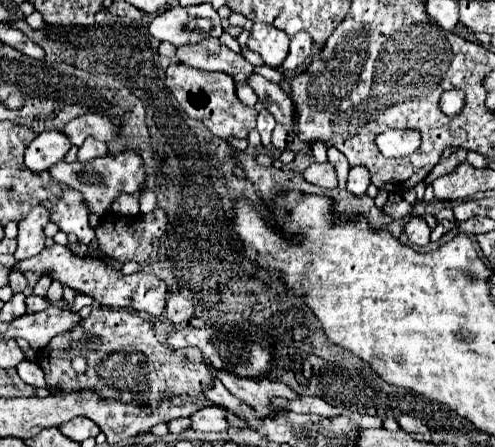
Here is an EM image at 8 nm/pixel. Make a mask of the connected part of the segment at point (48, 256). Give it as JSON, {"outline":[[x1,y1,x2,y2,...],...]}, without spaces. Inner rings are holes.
{"outline":[[53,245,45,247,39,255,33,259,25,259,19,263,21,271,33,271,37,275,43,275,45,271,51,271,51,279,69,285,75,291,81,291,89,297,93,297,99,305,105,307,117,307,117,309,135,309,135,311,145,311,149,315,161,315,165,311,165,299,167,299,167,287,161,279,155,275,137,271,131,275,123,275,119,269,107,265,103,259,95,257,79,257,69,251,65,245]]}

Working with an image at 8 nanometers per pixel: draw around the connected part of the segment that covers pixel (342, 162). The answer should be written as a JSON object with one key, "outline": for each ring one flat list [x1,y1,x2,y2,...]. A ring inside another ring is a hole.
{"outline":[[327,149,327,155,329,155,329,163,331,163,331,165,335,167,335,171,337,171,339,189,345,189,347,173,349,173,349,163,347,163,347,159,345,159,337,149]]}

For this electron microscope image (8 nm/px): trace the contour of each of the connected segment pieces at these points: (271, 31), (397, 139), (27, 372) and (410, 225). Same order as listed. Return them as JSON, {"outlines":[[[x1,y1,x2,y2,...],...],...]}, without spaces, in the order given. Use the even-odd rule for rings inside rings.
{"outlines":[[[255,23,249,31,247,47,259,53,265,65,277,69,289,51,289,37,277,27,269,27,267,23]],[[389,129,377,135,377,147,385,157,403,157,413,153,419,147,421,135,419,131,395,131]],[[31,361,21,363,21,367,17,367,17,373,19,373,19,377,21,377,25,383,29,383,29,385,33,385,33,387,47,387,47,383,45,383,45,379,43,379,41,367,39,367,39,365,33,365]],[[411,217,407,223,405,223,405,235,407,235,407,239,411,241,411,243,415,243,415,245,421,245,421,247,425,247,427,243,429,243,429,227,427,227,427,223,423,221,423,219,419,219,419,217]]]}

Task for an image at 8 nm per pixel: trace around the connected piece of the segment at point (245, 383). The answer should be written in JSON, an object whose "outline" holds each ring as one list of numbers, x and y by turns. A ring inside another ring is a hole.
{"outline":[[209,367,209,371,213,377,221,379,221,383,231,391,231,395,235,395,239,401,247,403,249,407,253,407,261,417,279,413,279,407,271,405,273,397,283,397,289,401,299,399,299,395,281,381,243,379,243,377,235,377,233,373,227,373,227,371,217,371,213,367]]}

